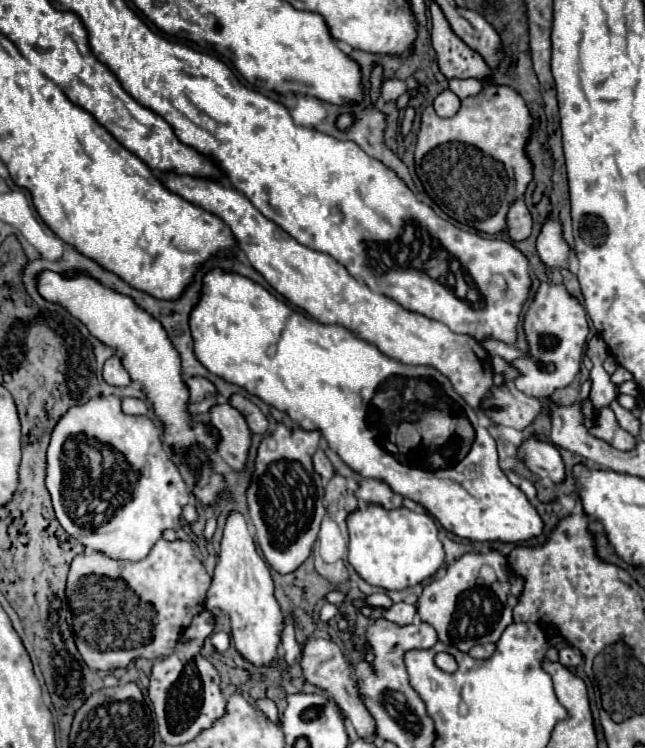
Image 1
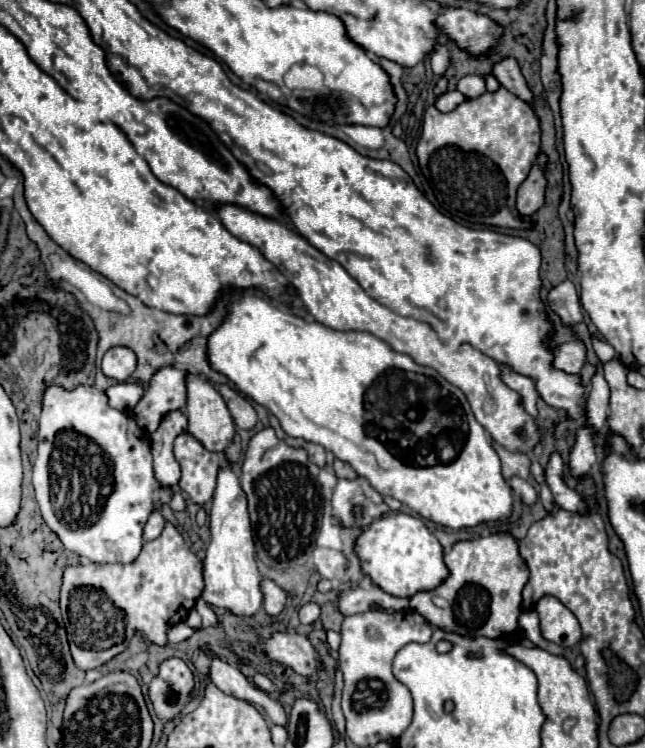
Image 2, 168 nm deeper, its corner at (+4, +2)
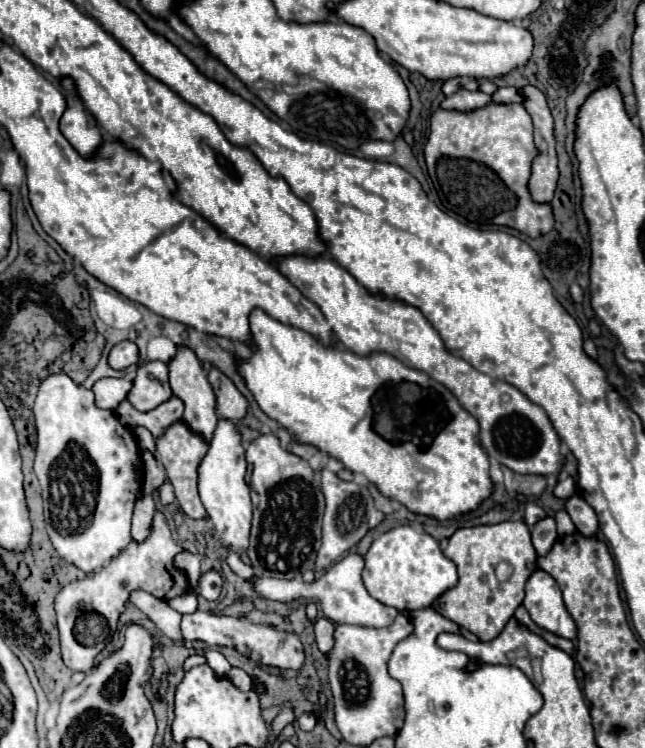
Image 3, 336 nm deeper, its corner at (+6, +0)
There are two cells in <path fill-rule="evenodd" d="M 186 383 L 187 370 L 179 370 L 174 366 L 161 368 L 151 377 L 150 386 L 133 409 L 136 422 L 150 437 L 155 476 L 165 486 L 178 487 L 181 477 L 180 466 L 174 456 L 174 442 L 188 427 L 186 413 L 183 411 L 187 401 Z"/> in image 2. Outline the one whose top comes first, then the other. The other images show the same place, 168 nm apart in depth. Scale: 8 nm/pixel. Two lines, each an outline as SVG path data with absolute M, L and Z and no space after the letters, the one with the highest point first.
M168 366L151 377L143 398L139 400L133 415L148 435L157 430L167 413L185 409L187 401L187 370Z
M183 410L167 413L157 430L149 435L155 476L165 486L178 487L180 466L174 456L177 436L186 432L188 421Z

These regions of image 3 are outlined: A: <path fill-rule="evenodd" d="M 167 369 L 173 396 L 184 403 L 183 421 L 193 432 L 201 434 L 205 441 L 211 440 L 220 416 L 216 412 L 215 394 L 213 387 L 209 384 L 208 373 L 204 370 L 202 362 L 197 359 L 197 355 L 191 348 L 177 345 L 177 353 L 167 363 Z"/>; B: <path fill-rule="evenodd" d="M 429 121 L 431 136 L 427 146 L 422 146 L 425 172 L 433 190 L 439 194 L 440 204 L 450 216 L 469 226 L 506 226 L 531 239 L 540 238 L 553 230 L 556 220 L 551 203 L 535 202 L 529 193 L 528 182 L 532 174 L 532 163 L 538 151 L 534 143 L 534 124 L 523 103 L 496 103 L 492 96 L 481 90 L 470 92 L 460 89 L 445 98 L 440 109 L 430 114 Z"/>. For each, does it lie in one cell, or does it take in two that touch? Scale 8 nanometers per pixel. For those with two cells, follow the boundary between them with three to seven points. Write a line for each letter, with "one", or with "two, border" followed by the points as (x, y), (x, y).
A: one
B: two, border (493, 101), (482, 107), (467, 111), (440, 109)

